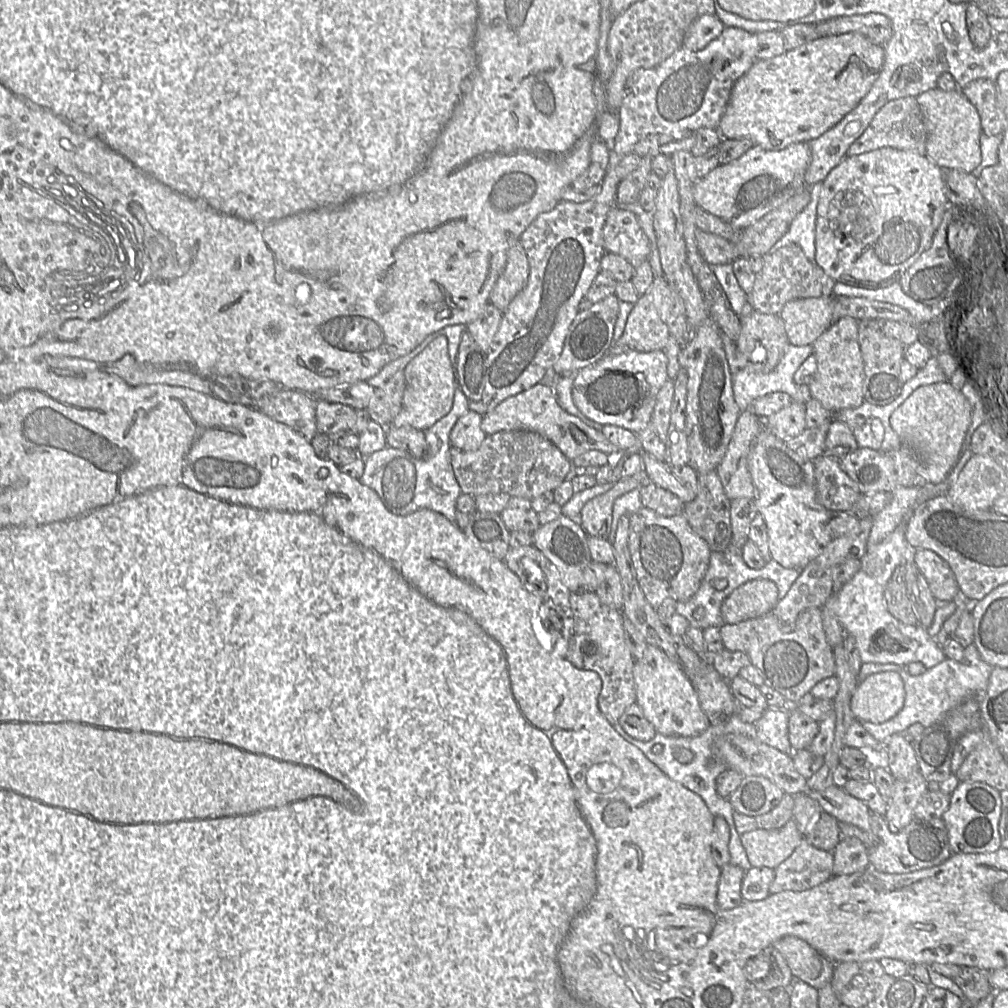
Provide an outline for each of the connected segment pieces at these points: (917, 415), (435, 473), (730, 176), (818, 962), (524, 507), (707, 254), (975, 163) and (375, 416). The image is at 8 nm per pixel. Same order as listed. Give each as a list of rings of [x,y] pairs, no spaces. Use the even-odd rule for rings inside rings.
[[[949,381],[919,387],[892,413],[890,418],[893,430],[904,445],[911,448],[920,462],[917,466],[920,481],[930,484],[941,484],[947,481],[949,474],[960,459],[960,452],[970,423],[969,402]]]
[[[457,388],[449,413],[424,431],[427,453],[423,458],[415,458],[405,450],[387,445],[364,458],[364,471],[359,481],[373,489],[387,509],[396,516],[408,516],[428,509],[455,522],[456,501],[462,492],[451,465],[449,436],[457,420],[468,410],[484,415],[486,404],[481,400],[468,401],[464,393]]]
[[[798,142],[778,151],[753,145],[738,159],[719,165],[693,188],[696,205],[735,229],[744,230],[806,187],[805,172],[811,160],[808,143]]]
[[[784,936],[771,947],[783,956],[794,978],[816,989],[831,983],[835,963],[804,940],[795,936]]]
[[[512,497],[500,515],[510,532],[521,530],[534,534],[541,526],[539,514],[532,508],[531,500],[526,498]]]
[[[696,228],[695,237],[699,253],[710,266],[729,264],[739,258],[735,244],[721,236]]]
[[[958,88],[943,91],[929,90],[916,97],[927,129],[926,156],[943,170],[962,170],[972,173],[981,163],[980,116],[975,106]]]
[[[399,370],[384,385],[375,388],[374,394],[367,407],[370,419],[383,427],[392,426],[392,421],[401,410],[405,387],[404,371]]]

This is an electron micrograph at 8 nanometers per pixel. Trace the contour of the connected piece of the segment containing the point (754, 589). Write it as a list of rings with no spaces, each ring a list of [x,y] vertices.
[[[755,579],[736,588],[722,603],[724,624],[737,624],[769,613],[779,601],[776,584]]]

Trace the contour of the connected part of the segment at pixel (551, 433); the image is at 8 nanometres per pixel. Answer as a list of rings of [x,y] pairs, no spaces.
[[[540,382],[500,402],[492,411],[483,416],[481,429],[486,435],[515,430],[537,432],[554,443],[571,461],[590,450],[607,454],[619,454],[621,451],[601,431],[588,426],[578,417],[561,408],[553,388]]]

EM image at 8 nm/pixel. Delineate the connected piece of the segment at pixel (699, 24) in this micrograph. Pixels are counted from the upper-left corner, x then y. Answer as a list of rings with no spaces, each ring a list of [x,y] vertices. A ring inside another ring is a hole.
[[[699,15],[688,28],[683,46],[691,51],[704,49],[724,30],[725,25],[715,15]]]

